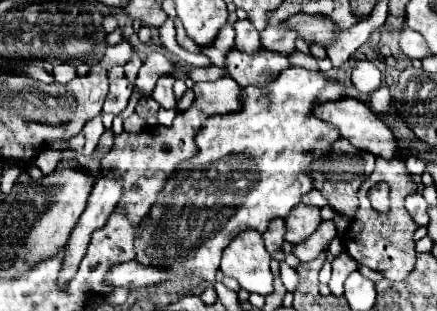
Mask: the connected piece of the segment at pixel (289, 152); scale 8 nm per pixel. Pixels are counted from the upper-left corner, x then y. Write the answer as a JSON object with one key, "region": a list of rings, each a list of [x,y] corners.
{"region":[[[286,68],[262,88],[242,88],[242,108],[206,120],[206,126],[196,134],[200,152],[194,158],[180,162],[170,174],[164,190],[158,194],[158,200],[150,210],[154,222],[146,226],[146,234],[138,238],[138,262],[170,266],[176,276],[194,272],[202,280],[214,282],[222,250],[228,242],[246,230],[266,232],[270,220],[286,216],[300,204],[300,196],[314,188],[314,178],[310,178],[306,170],[316,160],[328,156],[332,144],[340,138],[336,126],[314,116],[314,108],[344,98],[346,88],[344,82],[330,80],[320,70],[312,72],[304,68]]]}

